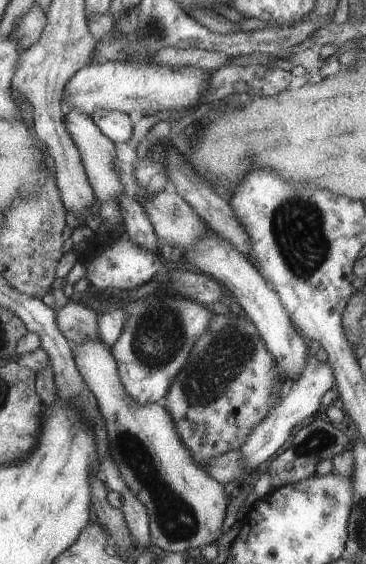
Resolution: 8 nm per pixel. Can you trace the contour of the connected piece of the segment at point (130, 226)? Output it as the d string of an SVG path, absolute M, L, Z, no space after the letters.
M127 195L121 196L119 202L123 202L121 204L123 227L129 240L132 240L135 246L139 246L143 250L157 253L161 245L144 208L137 200L133 200Z

